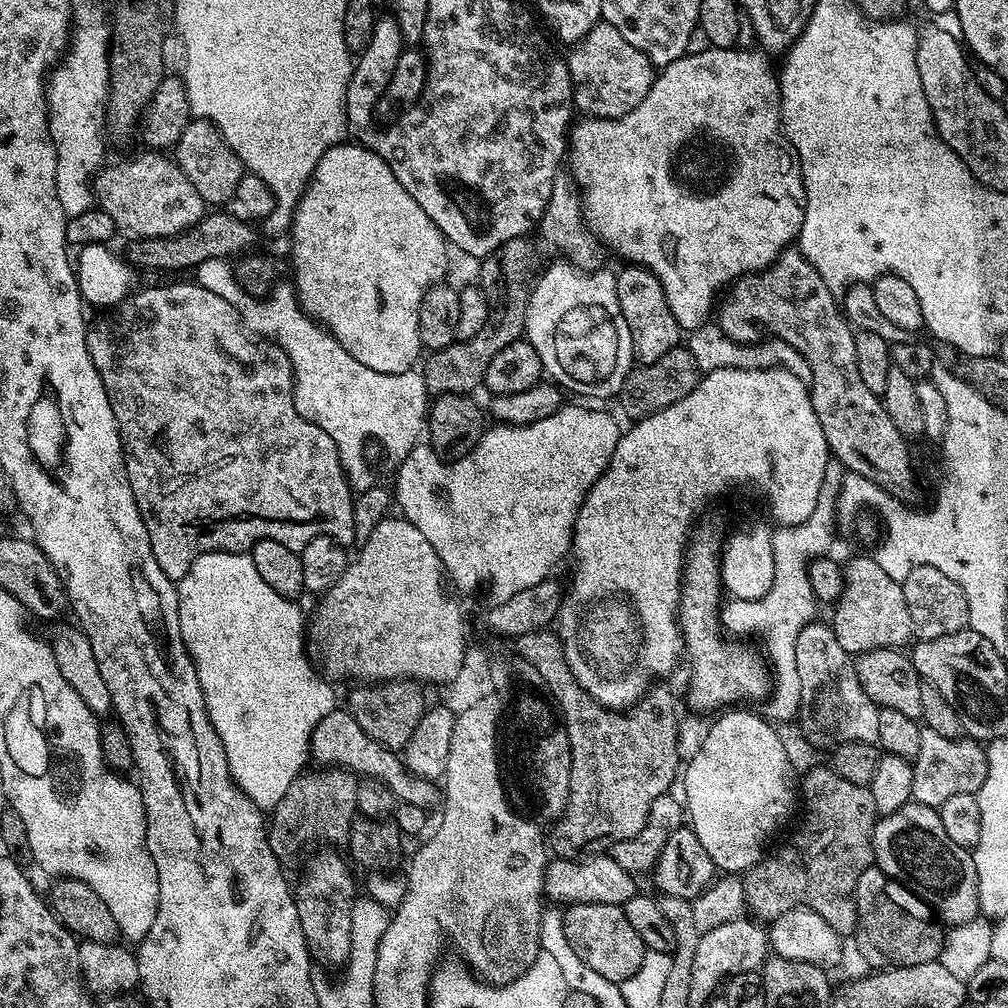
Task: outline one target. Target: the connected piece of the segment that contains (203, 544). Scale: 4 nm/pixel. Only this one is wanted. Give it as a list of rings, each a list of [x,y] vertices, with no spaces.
[[[199,282],[168,284],[165,288],[144,288],[141,292],[133,291],[100,314],[104,316],[98,317],[93,324],[91,321],[84,333],[88,353],[102,378],[102,386],[114,410],[114,418],[120,431],[120,447],[124,450],[124,469],[128,475],[128,485],[146,526],[150,550],[160,569],[174,582],[180,581],[187,574],[190,566],[203,552],[247,553],[257,540],[273,540],[287,548],[300,550],[315,536],[330,536],[337,543],[346,546],[351,532],[348,506],[354,498],[346,498],[349,486],[342,484],[343,476],[338,476],[338,471],[332,470],[332,460],[328,462],[326,458],[330,454],[326,452],[326,436],[318,432],[318,428],[308,427],[308,424],[305,424],[306,418],[298,414],[292,402],[291,375],[286,373],[276,345],[249,335],[242,323],[242,316],[236,313],[232,303],[229,297],[214,294],[214,290],[206,290]]]

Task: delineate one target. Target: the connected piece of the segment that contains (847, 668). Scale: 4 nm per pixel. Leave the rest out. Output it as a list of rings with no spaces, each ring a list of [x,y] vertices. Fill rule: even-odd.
[[[819,622],[808,624],[803,630],[801,630],[801,633],[798,634],[796,653],[794,654],[794,660],[797,663],[798,668],[798,677],[801,683],[801,704],[798,716],[808,716],[808,728],[816,728],[816,732],[828,732],[828,736],[864,736],[861,741],[862,743],[876,744],[878,738],[878,711],[874,710],[873,697],[866,695],[862,690],[862,686],[856,677],[856,670],[853,661],[850,659],[850,655],[838,644],[837,638],[832,640],[834,636],[834,632],[827,623],[819,624]]]

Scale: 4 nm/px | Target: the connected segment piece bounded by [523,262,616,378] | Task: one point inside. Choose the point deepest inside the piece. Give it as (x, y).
(572, 291)

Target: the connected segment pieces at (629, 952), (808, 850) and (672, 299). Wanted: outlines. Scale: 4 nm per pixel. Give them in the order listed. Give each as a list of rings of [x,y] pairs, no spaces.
[[[570,904],[563,909],[566,941],[595,973],[621,984],[642,966],[646,947],[619,904]]]
[[[826,766],[812,768],[805,774],[804,781],[798,784],[798,796],[802,806],[804,802],[804,817],[796,833],[773,856],[765,855],[743,873],[743,903],[753,917],[764,922],[777,920],[791,908],[812,908],[832,924],[835,932],[855,933],[856,905],[852,891],[860,873],[874,860],[872,830],[878,813],[872,804],[871,791],[848,782],[832,766]]]
[[[708,50],[708,53],[705,56],[691,56],[691,54],[685,54],[679,56],[673,64],[665,64],[663,65],[662,71],[664,73],[657,75],[655,79],[652,81],[652,85],[650,86],[650,90],[648,91],[648,96],[642,98],[640,104],[636,104],[632,109],[625,112],[623,115],[617,116],[615,118],[584,118],[581,119],[581,124],[577,126],[576,129],[571,129],[570,139],[566,144],[566,164],[569,164],[572,167],[572,172],[574,175],[580,179],[580,188],[584,191],[584,196],[582,195],[583,203],[586,205],[586,220],[588,216],[588,220],[592,223],[592,232],[591,235],[595,237],[597,241],[605,242],[604,240],[608,240],[607,247],[609,249],[616,248],[616,252],[620,256],[625,256],[625,261],[631,262],[633,265],[647,268],[649,272],[652,272],[653,275],[657,277],[660,283],[660,288],[664,292],[664,298],[668,303],[668,309],[672,311],[672,316],[676,320],[677,325],[681,329],[688,328],[687,330],[695,330],[700,327],[709,319],[710,314],[708,311],[713,311],[714,301],[717,299],[716,291],[719,290],[723,284],[725,286],[731,285],[733,282],[740,279],[742,276],[749,275],[753,272],[760,272],[762,269],[768,267],[768,265],[774,263],[776,261],[777,256],[780,255],[781,252],[785,251],[789,247],[788,244],[797,239],[800,235],[800,223],[804,220],[804,209],[802,207],[801,201],[799,199],[796,200],[792,197],[792,187],[797,187],[798,184],[798,172],[794,167],[794,153],[786,143],[786,137],[782,131],[782,125],[778,119],[778,76],[775,71],[768,72],[768,60],[764,56],[759,56],[756,52],[738,52],[739,50],[727,50],[727,51],[719,51],[719,50]]]

